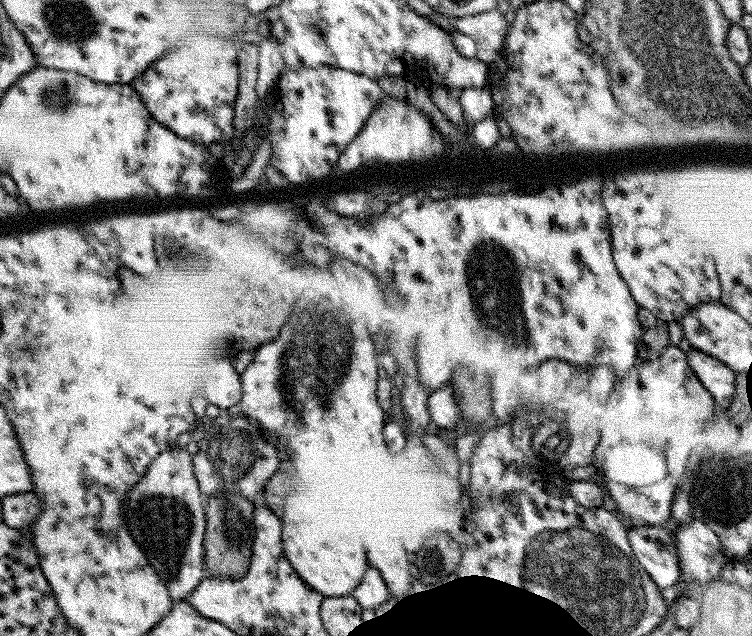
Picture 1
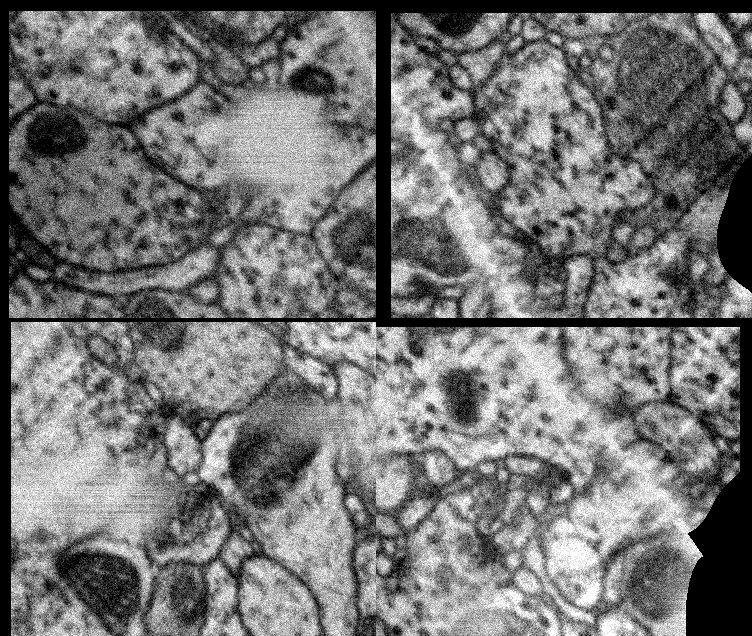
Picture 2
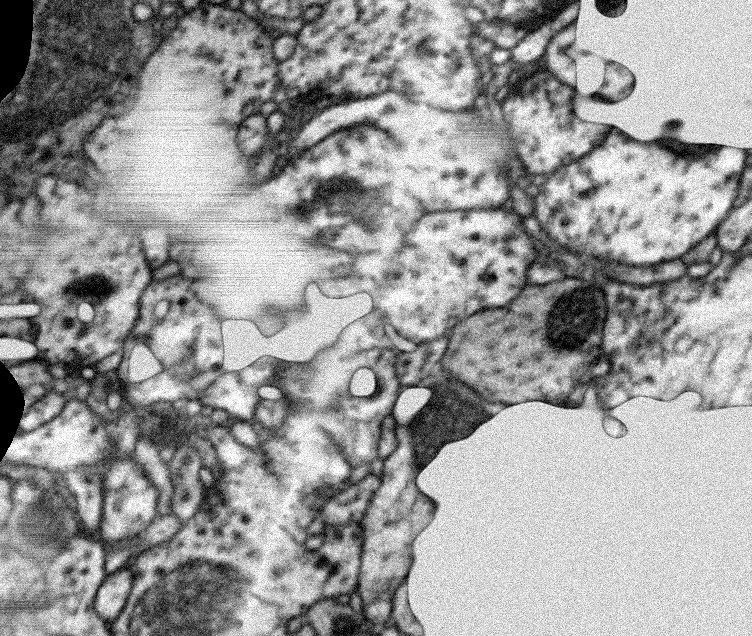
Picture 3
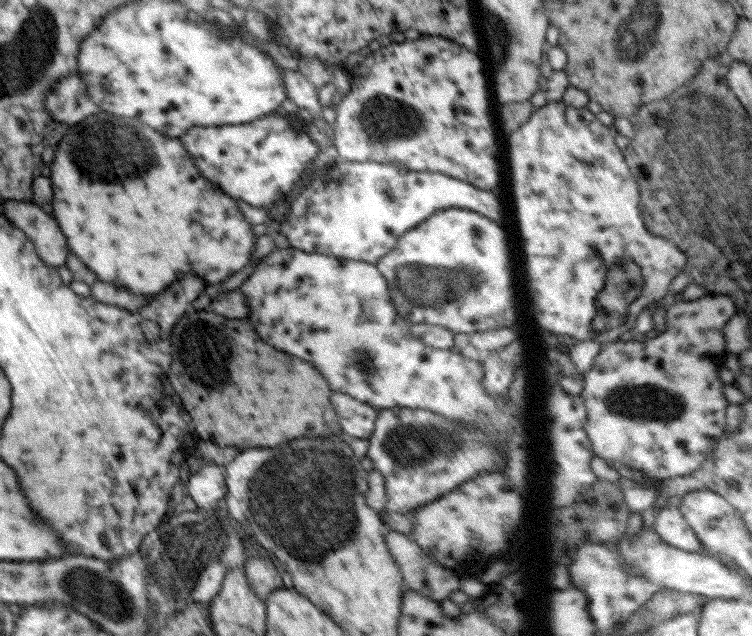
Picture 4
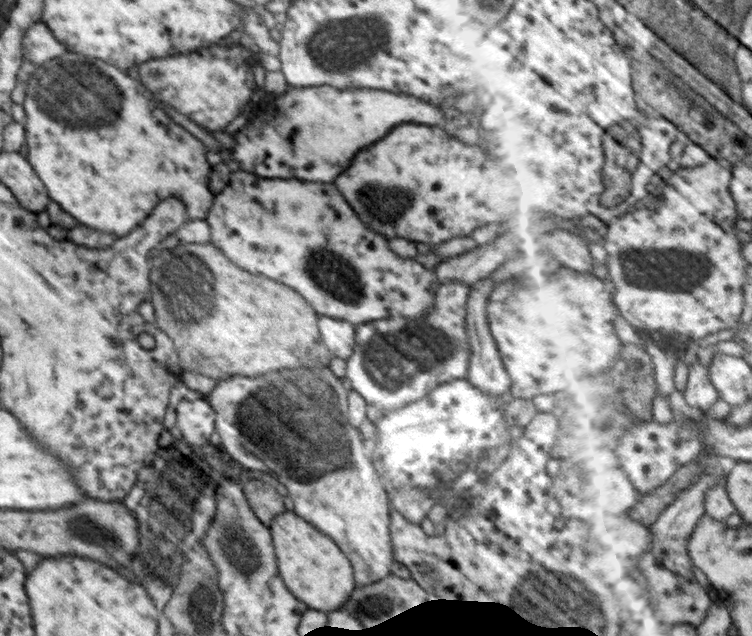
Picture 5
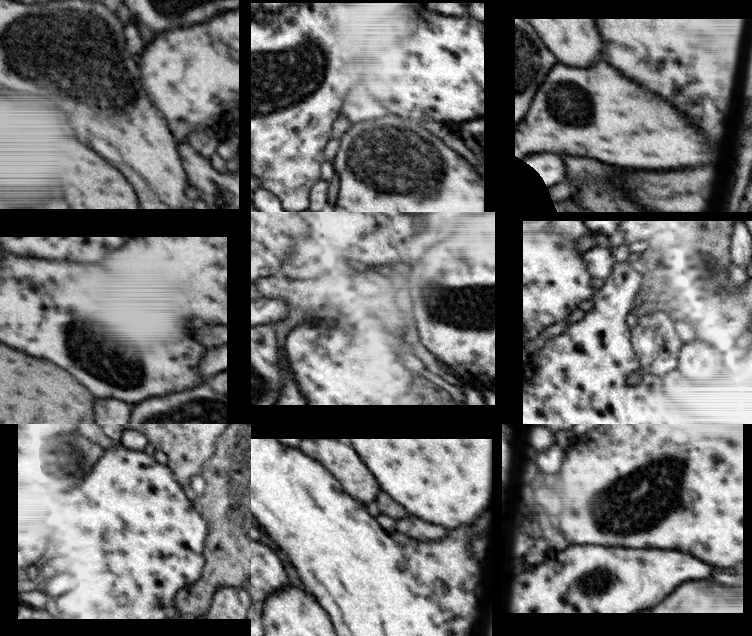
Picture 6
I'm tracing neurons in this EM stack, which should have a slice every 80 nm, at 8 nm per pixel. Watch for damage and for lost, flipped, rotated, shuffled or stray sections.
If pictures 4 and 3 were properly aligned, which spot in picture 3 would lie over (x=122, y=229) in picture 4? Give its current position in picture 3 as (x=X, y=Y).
(x=666, y=208)

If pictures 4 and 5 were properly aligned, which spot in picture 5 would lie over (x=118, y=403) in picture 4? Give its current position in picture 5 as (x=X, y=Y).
(x=104, y=343)

